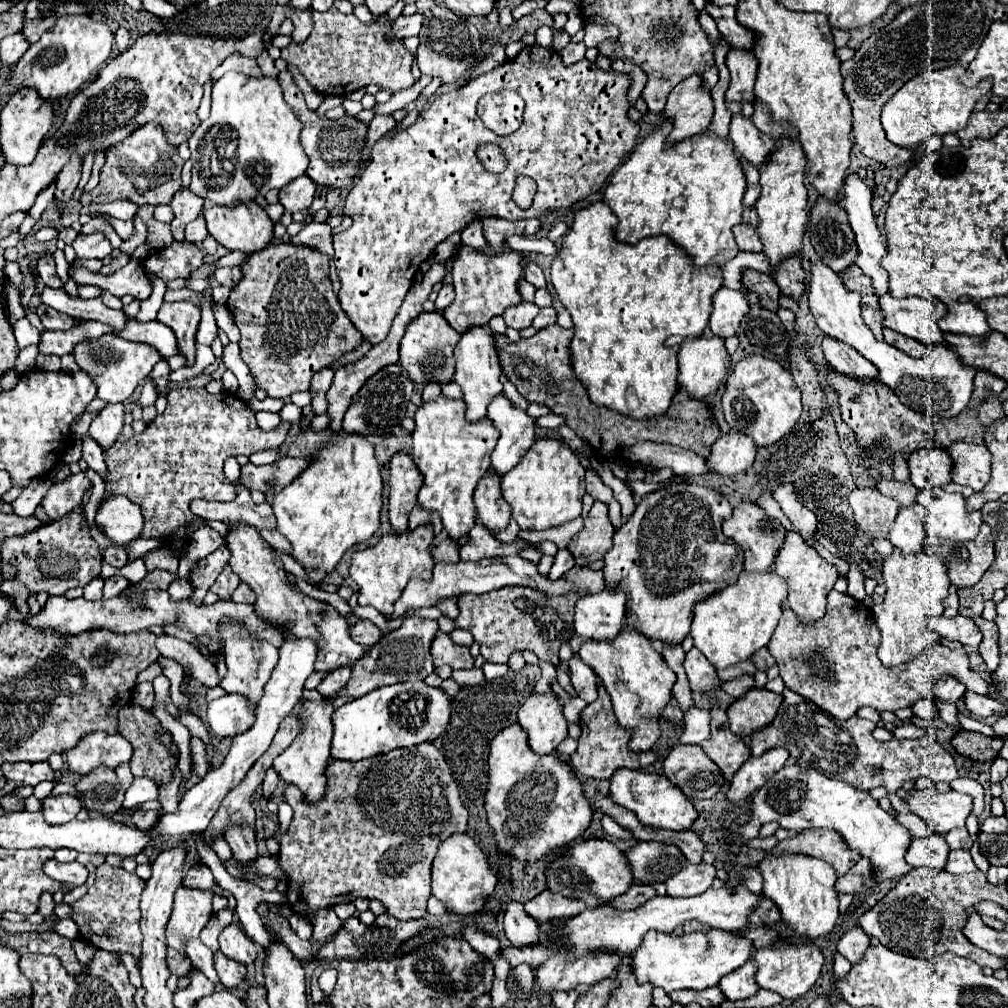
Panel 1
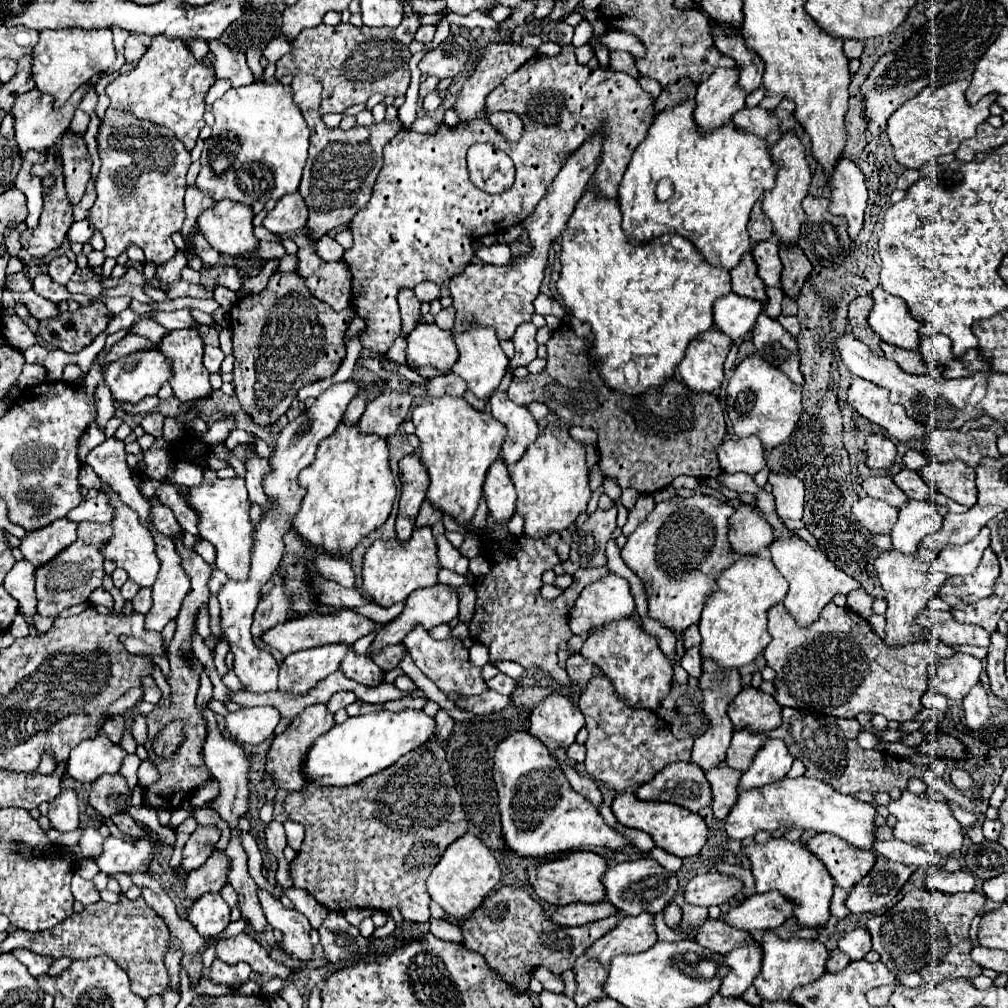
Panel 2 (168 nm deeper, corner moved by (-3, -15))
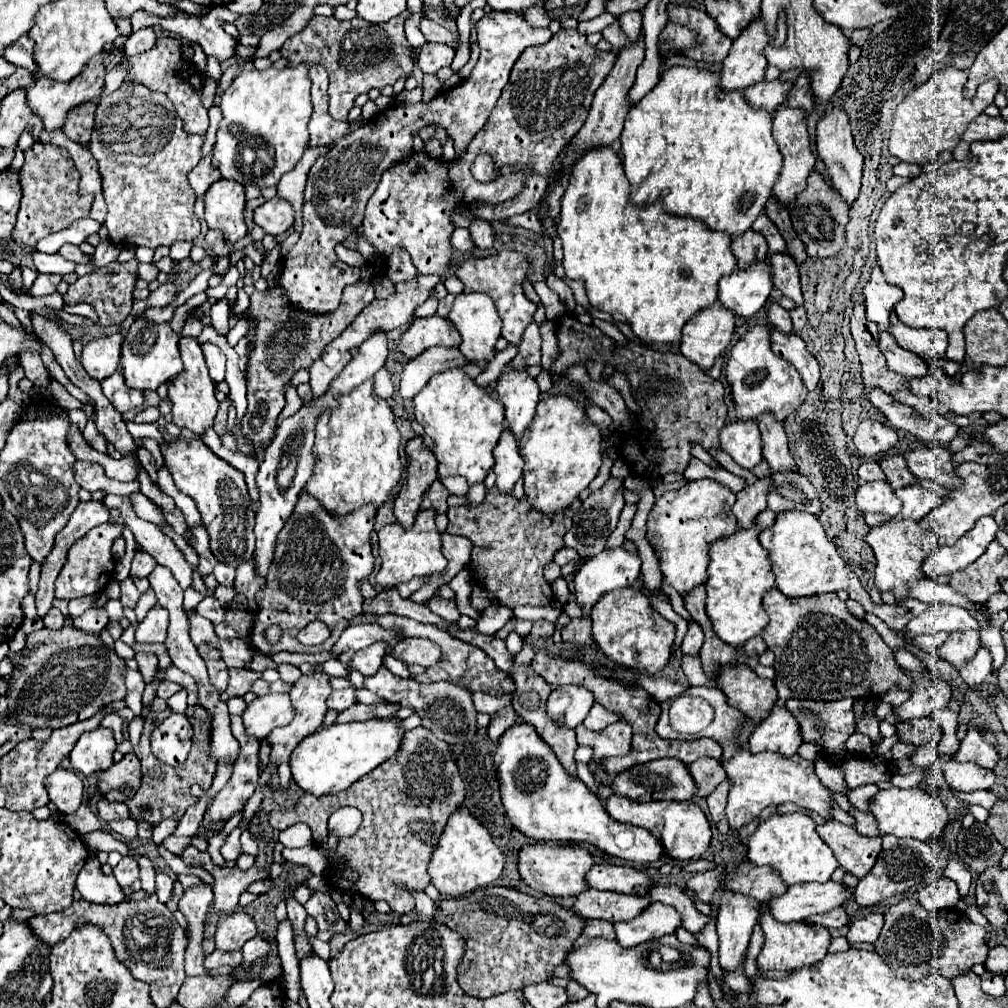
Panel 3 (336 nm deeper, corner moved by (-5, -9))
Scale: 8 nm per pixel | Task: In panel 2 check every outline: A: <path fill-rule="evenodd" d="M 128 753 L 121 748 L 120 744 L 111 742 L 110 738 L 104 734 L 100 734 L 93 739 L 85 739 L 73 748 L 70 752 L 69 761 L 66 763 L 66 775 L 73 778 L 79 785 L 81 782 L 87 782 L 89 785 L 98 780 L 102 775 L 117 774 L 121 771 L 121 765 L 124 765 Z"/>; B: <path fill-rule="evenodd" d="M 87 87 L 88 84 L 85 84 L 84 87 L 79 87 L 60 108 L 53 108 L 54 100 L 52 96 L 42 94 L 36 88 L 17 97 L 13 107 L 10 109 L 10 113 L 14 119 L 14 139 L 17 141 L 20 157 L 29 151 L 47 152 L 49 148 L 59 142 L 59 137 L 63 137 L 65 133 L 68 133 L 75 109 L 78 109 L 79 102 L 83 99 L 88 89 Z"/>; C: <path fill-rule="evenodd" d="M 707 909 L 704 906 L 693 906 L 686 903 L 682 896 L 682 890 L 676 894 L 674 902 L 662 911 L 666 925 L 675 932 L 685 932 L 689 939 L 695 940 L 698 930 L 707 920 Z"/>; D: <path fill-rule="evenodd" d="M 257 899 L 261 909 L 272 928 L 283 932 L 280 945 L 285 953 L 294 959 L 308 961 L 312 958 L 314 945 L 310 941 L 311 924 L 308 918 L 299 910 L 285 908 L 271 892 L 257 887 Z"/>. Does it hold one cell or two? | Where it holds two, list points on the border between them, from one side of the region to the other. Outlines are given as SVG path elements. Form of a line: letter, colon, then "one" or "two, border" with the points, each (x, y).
A: one
B: one
C: two, border (674, 902), (682, 910), (680, 922), (675, 929)
D: one

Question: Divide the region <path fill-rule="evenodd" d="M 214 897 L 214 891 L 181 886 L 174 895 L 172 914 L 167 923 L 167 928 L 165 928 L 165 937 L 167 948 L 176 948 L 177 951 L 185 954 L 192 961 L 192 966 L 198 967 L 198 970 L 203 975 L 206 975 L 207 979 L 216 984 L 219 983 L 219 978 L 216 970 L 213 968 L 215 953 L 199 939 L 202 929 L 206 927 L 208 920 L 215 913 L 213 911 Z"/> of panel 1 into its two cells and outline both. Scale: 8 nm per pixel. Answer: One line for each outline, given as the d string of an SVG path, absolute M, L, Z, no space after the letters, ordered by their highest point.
M181 886L174 895L173 909L170 919L165 928L165 937L167 948L176 948L177 951L185 954L184 940L189 938L199 938L202 929L208 924L208 920L213 913L214 891L191 889L190 887Z
M189 938L184 940L185 956L192 961L192 966L198 967L198 970L206 975L212 983L219 983L218 974L214 967L215 953L209 947L206 947L199 938Z

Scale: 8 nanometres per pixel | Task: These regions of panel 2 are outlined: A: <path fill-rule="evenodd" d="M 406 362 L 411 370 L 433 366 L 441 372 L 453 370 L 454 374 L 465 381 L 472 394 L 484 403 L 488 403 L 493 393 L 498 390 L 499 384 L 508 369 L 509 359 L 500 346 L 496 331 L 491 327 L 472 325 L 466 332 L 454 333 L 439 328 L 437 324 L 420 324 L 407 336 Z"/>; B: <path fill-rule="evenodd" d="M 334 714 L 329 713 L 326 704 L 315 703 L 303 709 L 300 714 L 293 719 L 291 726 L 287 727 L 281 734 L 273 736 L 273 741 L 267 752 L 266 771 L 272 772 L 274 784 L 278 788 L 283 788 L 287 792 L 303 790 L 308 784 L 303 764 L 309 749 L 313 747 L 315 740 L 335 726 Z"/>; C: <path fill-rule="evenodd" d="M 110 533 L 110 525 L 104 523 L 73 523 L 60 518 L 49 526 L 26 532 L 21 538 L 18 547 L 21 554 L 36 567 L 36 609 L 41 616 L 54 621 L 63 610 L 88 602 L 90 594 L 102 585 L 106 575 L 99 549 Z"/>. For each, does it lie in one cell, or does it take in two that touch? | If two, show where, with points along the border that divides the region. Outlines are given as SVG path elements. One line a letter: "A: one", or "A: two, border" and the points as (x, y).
A: two, border (454, 333), (453, 340), (457, 351), (457, 359), (452, 365), (452, 369)
B: one
C: two, border (78, 523), (75, 530), (76, 537), (50, 559), (36, 567)

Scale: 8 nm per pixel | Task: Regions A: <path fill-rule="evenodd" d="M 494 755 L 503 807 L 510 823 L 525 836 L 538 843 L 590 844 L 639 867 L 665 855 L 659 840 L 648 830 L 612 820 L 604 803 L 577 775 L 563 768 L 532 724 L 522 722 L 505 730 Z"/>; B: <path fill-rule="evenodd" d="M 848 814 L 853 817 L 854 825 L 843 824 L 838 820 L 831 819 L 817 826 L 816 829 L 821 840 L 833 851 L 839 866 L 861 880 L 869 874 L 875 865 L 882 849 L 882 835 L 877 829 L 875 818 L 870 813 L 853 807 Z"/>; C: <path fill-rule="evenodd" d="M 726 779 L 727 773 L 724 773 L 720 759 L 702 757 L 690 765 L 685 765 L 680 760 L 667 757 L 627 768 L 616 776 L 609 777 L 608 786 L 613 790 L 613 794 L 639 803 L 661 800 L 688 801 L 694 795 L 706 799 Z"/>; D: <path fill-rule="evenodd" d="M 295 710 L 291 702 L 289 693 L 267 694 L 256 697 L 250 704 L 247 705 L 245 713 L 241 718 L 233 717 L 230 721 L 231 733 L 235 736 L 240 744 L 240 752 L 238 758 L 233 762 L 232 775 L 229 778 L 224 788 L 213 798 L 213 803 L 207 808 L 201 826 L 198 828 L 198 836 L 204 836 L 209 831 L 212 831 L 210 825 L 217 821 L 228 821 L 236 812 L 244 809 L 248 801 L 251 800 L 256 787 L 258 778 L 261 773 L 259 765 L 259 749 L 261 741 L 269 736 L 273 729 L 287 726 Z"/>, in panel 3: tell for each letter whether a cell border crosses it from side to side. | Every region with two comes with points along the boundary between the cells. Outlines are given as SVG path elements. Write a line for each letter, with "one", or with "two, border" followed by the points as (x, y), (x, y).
A: one
B: two, border (854, 825), (862, 835), (879, 835)
C: two, border (688, 765), (687, 772), (694, 783), (695, 794)
D: two, border (241, 718), (244, 729), (260, 741)

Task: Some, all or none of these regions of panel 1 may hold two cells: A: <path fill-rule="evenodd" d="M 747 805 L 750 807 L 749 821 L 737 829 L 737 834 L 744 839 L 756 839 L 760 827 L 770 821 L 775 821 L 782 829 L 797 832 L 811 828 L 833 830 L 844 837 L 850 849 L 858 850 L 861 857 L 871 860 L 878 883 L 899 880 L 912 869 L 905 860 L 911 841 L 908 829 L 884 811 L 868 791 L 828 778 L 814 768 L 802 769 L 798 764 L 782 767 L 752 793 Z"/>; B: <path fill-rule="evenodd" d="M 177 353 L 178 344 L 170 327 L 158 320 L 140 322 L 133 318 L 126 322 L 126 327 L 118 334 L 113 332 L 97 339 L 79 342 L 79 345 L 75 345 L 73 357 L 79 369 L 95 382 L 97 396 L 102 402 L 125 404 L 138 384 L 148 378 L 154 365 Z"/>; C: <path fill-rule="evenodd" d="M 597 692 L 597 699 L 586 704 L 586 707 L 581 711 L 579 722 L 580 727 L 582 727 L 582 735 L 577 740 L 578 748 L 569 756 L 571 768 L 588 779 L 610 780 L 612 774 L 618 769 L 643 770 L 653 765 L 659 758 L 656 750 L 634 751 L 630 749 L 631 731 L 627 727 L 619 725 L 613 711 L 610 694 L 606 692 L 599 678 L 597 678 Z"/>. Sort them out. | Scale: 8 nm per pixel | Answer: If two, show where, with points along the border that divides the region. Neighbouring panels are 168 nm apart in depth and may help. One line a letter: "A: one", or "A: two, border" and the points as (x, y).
A: one
B: two, border (117, 336), (127, 340), (150, 344), (163, 358)
C: one

